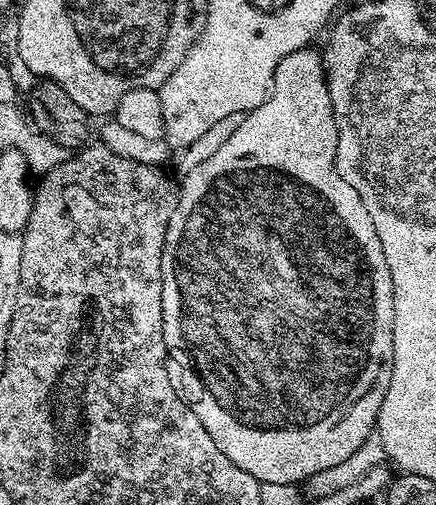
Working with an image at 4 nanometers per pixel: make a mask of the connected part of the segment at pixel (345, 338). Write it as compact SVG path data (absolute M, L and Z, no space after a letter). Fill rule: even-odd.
M306 48L291 52L275 68L273 77L273 89L269 91L269 97L263 104L259 104L248 114L244 115L242 124L235 132L231 132L219 152L208 157L199 168L195 168L190 175L183 178L179 186L179 197L177 207L169 221L167 236L165 237L165 247L163 248L163 260L161 261L161 271L163 272L163 336L165 337L165 348L167 358L174 367L185 366L185 371L179 378L179 390L183 395L189 407L203 420L203 428L211 432L211 440L215 440L217 447L243 472L251 472L261 483L270 482L271 484L304 484L315 472L323 472L323 468L332 468L335 464L343 464L367 436L374 433L379 408L387 396L387 388L391 384L391 372L393 371L393 325L395 324L395 304L393 303L393 281L391 280L391 268L387 268L387 256L383 256L383 244L379 244L379 232L375 232L375 224L371 224L371 212L367 212L367 204L359 200L359 192L343 180L337 171L337 125L335 116L331 108L331 96L329 95L329 84L325 80L325 63L320 49Z

